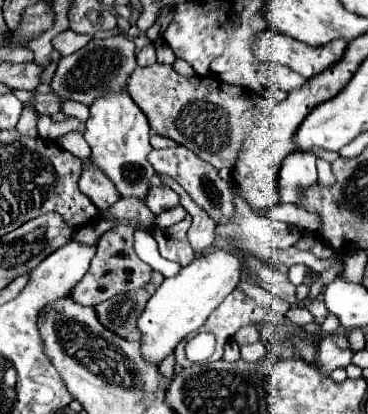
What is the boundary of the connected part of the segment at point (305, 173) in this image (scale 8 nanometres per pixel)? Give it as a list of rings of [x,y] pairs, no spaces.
[[[294,151],[282,161],[278,189],[280,203],[296,203],[304,187],[316,183],[316,155],[312,151]]]

